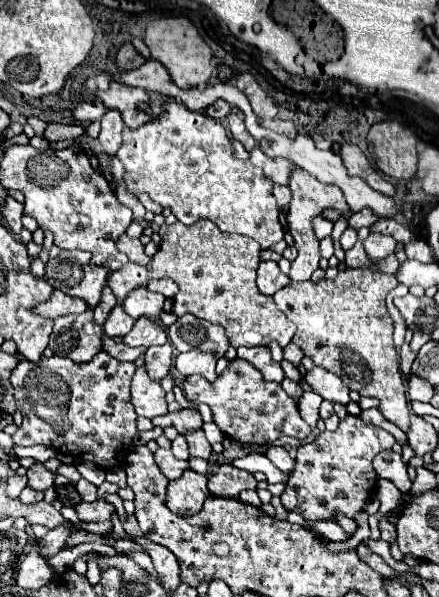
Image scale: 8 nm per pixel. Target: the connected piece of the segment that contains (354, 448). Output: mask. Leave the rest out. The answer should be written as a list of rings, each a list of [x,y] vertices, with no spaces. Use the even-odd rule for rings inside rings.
[[[348,414],[344,420],[340,420],[336,432],[324,430],[312,444],[298,448],[296,468],[280,496],[282,506],[302,514],[306,520],[332,520],[334,512],[354,518],[376,486],[376,472],[372,468],[374,456],[390,450],[394,442],[394,436],[390,436],[386,430]]]

